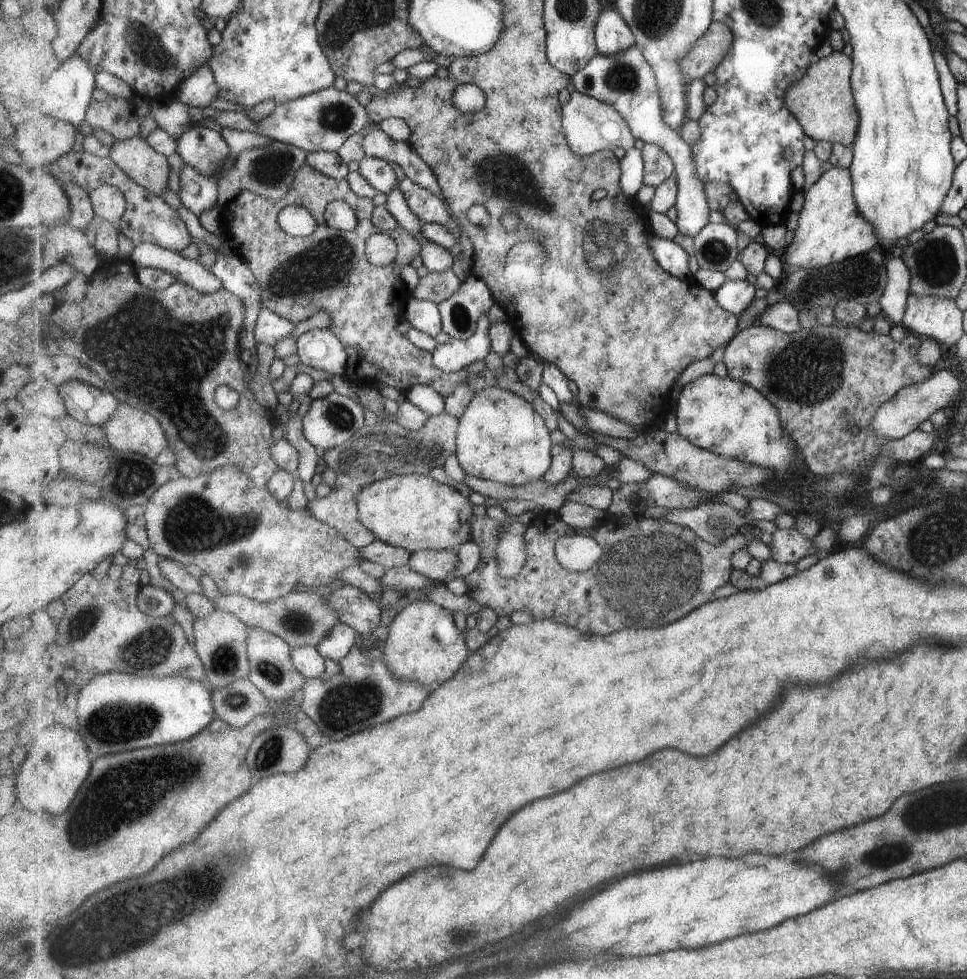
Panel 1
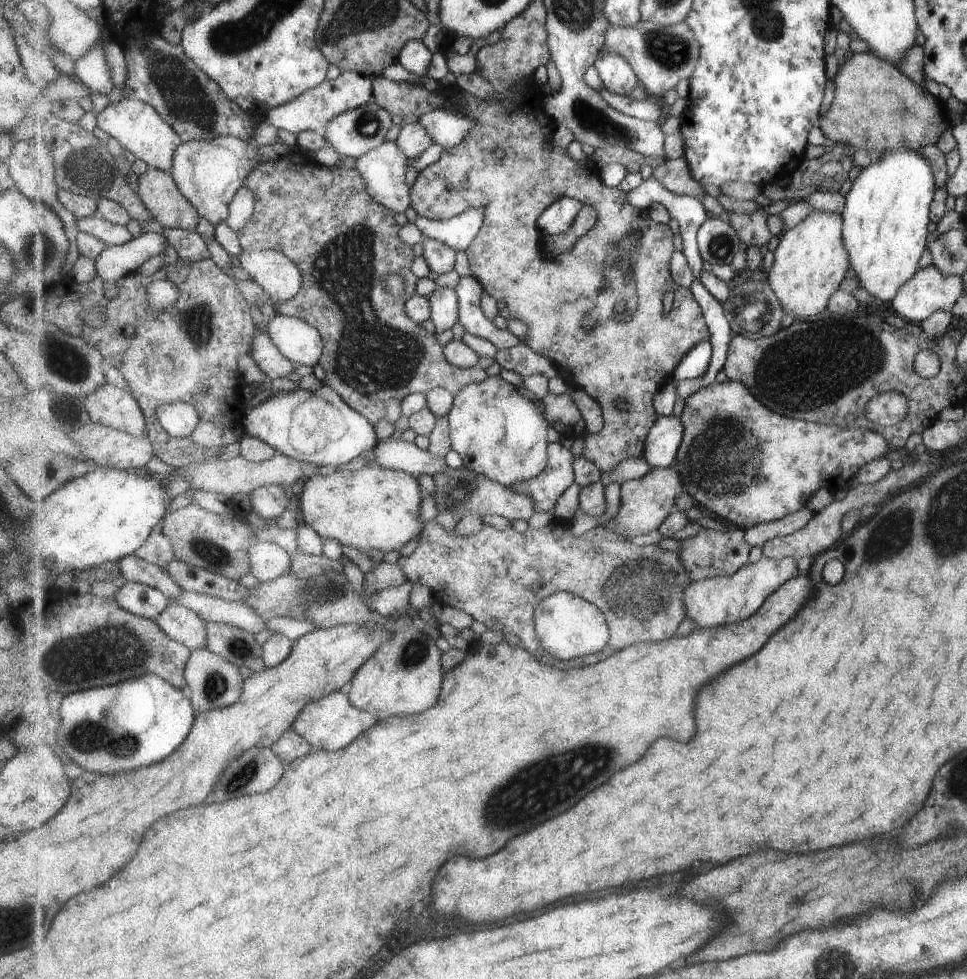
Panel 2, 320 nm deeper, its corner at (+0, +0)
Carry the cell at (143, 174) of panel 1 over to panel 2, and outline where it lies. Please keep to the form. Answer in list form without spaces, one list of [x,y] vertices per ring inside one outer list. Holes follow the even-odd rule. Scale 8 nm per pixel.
[[[151,167],[138,182],[138,194],[164,228],[195,231],[200,212],[181,192],[170,172]]]

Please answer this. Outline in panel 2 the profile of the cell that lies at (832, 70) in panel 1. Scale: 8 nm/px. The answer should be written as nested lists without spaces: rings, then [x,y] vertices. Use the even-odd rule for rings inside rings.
[[[867,51],[855,53],[838,68],[835,76],[835,96],[829,110],[821,118],[819,127],[826,140],[832,144],[841,143],[866,151],[886,152],[893,149],[913,151],[928,144],[935,144],[945,130],[951,128],[944,107],[939,98],[905,76],[895,64]]]

